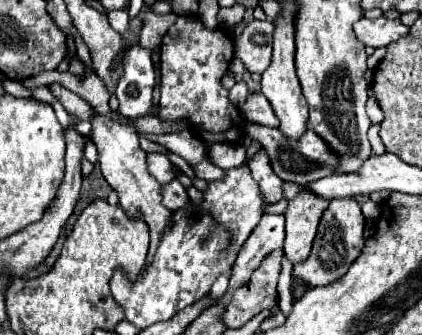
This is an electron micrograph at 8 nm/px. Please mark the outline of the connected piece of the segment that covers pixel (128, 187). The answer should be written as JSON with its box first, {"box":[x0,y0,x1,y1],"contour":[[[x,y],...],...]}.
{"box":[91,115,171,259],"contour":[[[99,115],[91,121],[93,123],[93,131],[91,131],[91,139],[97,145],[99,151],[99,167],[103,177],[107,179],[107,183],[117,191],[119,195],[119,205],[129,213],[135,215],[137,211],[143,213],[143,219],[149,225],[151,231],[151,247],[149,247],[149,259],[153,257],[161,233],[163,229],[169,225],[169,215],[171,211],[165,209],[161,205],[161,195],[159,195],[159,183],[147,173],[147,163],[145,163],[145,151],[139,147],[139,139],[137,139],[137,131],[129,125],[121,125],[115,119],[109,119],[105,115]]]}

